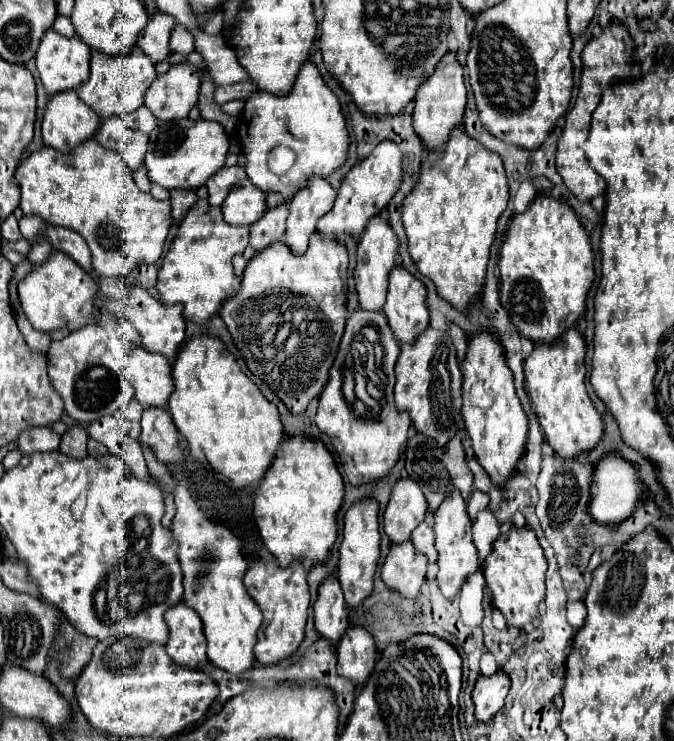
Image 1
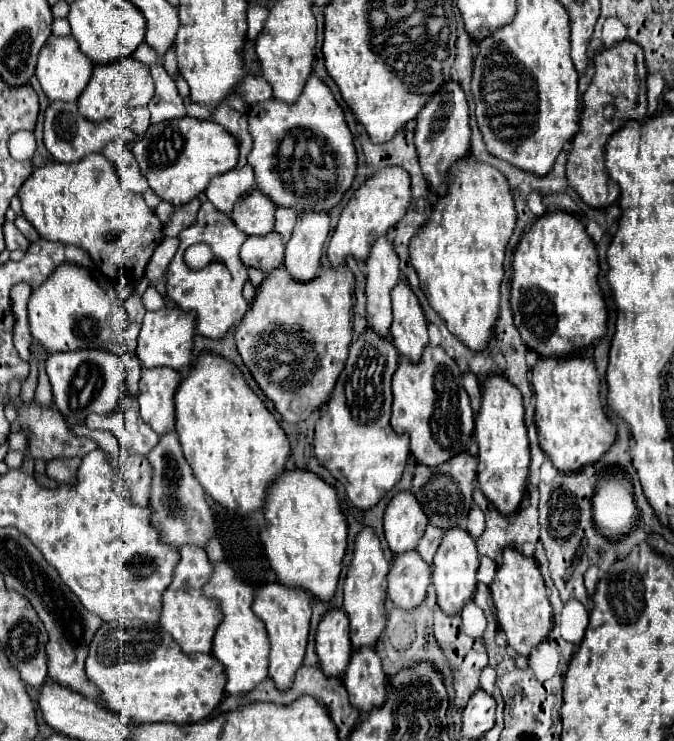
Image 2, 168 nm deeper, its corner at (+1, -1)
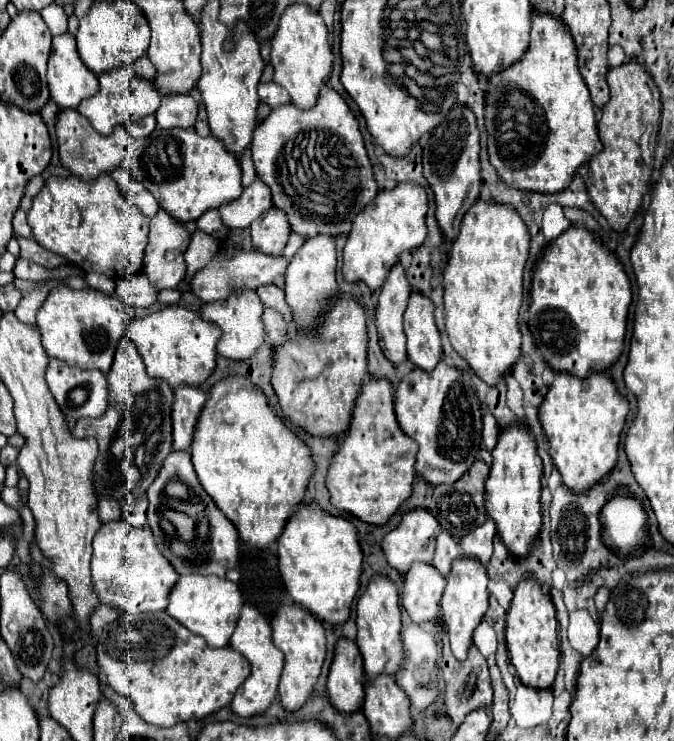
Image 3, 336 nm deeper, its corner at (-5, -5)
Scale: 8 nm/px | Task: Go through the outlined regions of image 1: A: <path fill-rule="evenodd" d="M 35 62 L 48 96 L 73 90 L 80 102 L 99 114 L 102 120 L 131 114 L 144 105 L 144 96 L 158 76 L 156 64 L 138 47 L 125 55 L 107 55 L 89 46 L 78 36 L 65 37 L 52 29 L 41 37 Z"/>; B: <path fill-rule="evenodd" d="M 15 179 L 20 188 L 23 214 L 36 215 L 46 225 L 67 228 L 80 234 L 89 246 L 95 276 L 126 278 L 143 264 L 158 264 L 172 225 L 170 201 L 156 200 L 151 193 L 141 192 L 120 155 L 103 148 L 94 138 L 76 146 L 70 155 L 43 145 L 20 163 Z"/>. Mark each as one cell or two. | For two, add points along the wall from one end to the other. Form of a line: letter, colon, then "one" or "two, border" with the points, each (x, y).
A: two, border (92, 50), (89, 54), (88, 77), (73, 90)
B: one

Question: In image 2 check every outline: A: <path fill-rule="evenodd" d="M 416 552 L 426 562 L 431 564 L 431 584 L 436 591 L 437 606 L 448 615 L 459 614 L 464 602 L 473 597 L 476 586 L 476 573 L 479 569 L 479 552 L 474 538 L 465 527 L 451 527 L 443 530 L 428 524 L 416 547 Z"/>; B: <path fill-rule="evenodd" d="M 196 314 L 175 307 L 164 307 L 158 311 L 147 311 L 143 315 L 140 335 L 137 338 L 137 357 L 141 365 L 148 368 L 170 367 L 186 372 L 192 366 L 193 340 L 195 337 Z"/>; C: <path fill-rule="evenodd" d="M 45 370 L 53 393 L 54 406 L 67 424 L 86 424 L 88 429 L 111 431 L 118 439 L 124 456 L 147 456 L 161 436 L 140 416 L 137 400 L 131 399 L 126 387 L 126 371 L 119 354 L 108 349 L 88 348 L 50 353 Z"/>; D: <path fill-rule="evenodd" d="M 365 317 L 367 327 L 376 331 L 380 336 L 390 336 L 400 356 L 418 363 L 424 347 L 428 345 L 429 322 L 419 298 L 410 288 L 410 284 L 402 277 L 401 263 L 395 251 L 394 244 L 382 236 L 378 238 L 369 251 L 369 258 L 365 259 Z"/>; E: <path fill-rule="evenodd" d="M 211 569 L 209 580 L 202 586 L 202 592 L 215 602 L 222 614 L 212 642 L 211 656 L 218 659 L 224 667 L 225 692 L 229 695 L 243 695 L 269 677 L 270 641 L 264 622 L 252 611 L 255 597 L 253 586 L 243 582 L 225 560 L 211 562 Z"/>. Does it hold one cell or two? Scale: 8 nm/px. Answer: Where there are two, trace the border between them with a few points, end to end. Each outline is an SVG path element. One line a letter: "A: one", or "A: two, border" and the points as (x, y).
A: two, border (444, 530), (437, 547), (431, 563)
B: one
C: two, border (124, 383), (115, 408), (104, 414), (93, 413), (85, 420), (85, 423)
D: two, border (402, 278), (390, 291), (392, 319), (388, 334)
E: one

